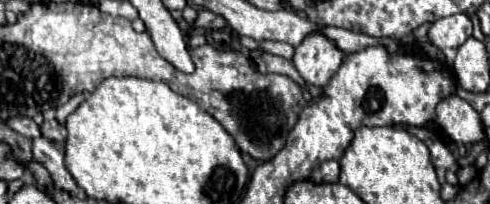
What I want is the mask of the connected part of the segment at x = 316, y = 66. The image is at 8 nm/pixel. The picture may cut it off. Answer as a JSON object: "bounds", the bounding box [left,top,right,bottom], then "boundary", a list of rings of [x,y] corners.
{"bounds":[292,33,342,89],"boundary":[[[312,33],[296,47],[292,63],[308,85],[324,89],[330,77],[338,71],[342,57],[342,51],[338,51],[332,41],[320,33]]]}

